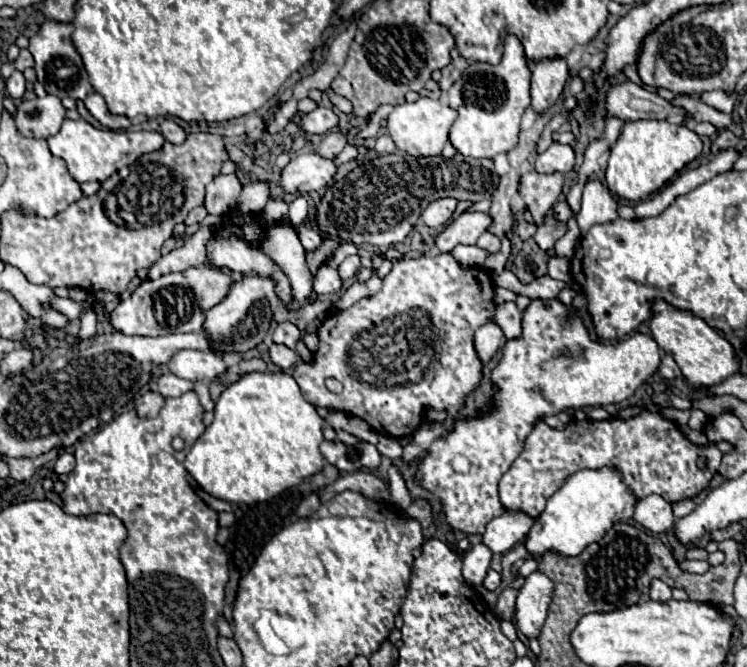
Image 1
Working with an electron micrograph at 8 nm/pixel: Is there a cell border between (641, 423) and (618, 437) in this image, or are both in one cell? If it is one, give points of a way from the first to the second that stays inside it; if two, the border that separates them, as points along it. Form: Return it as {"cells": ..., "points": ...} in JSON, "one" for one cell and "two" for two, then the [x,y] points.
{"cells":"one","points":[[628,437]]}

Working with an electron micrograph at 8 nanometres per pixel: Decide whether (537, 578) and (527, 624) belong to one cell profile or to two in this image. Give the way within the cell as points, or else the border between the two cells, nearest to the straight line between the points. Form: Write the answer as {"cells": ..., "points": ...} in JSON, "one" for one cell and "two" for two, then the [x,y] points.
{"cells":"one","points":[[526,600]]}

